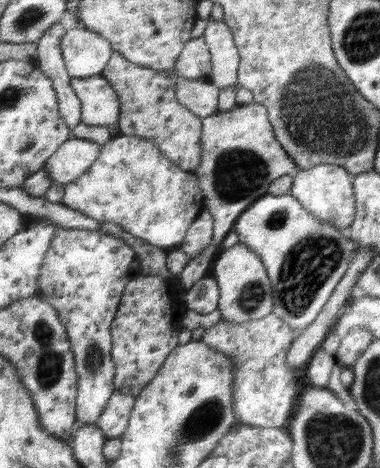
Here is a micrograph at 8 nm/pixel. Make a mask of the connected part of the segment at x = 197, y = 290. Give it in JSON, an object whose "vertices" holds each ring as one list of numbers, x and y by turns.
{"vertices":[[211,275,205,276,193,288,185,290,185,304,187,309,197,314,209,315,218,308,219,286]]}

